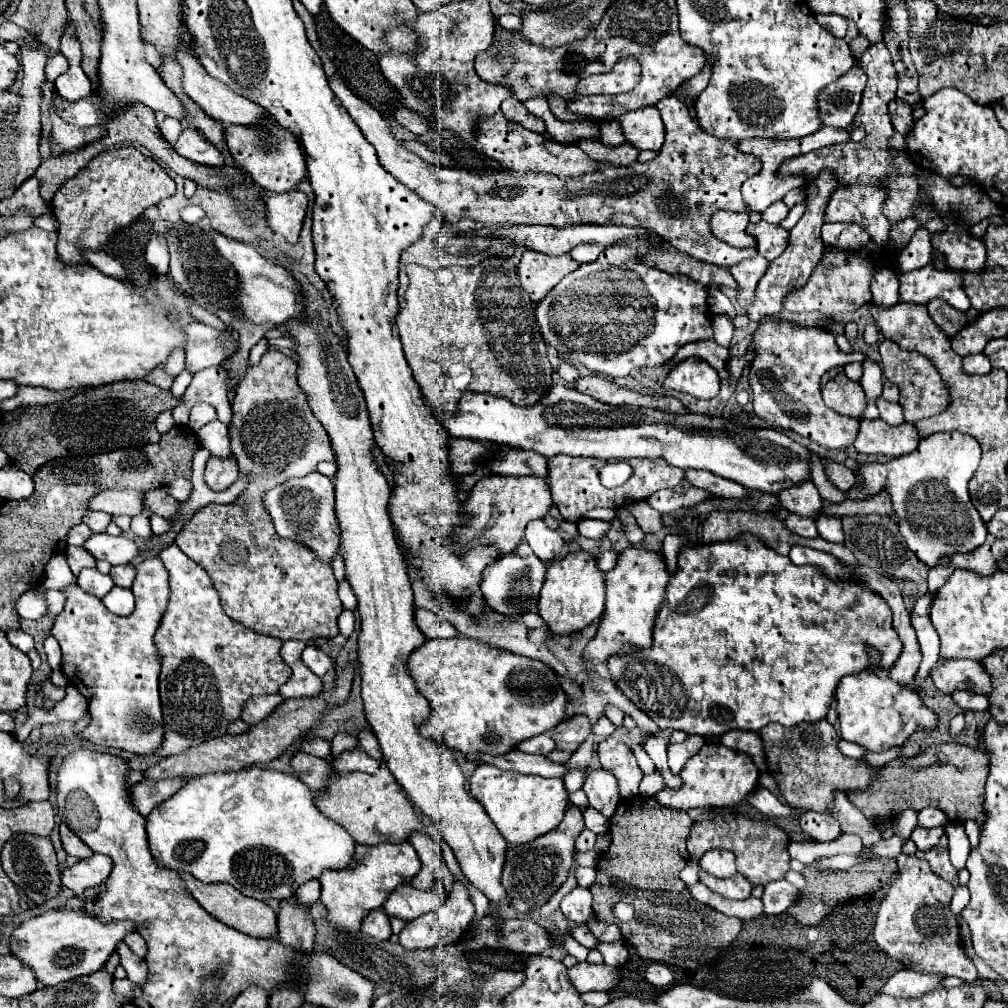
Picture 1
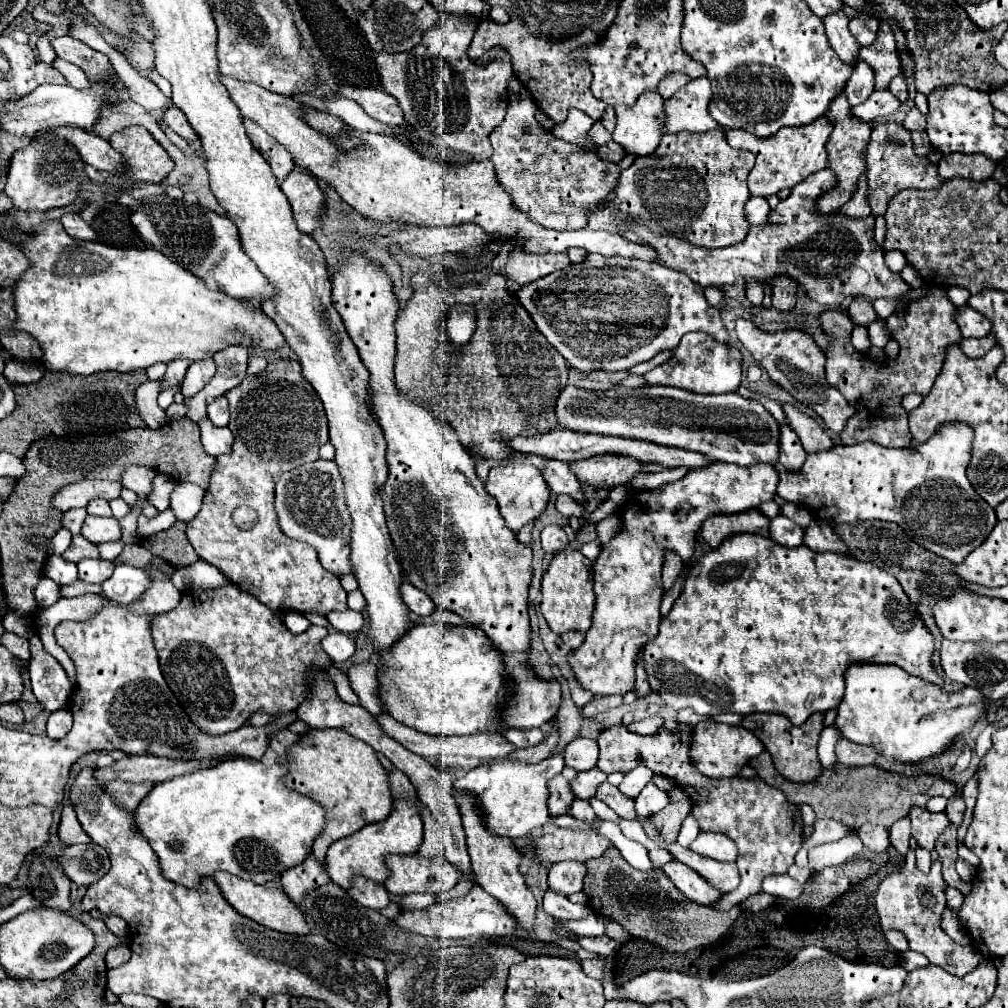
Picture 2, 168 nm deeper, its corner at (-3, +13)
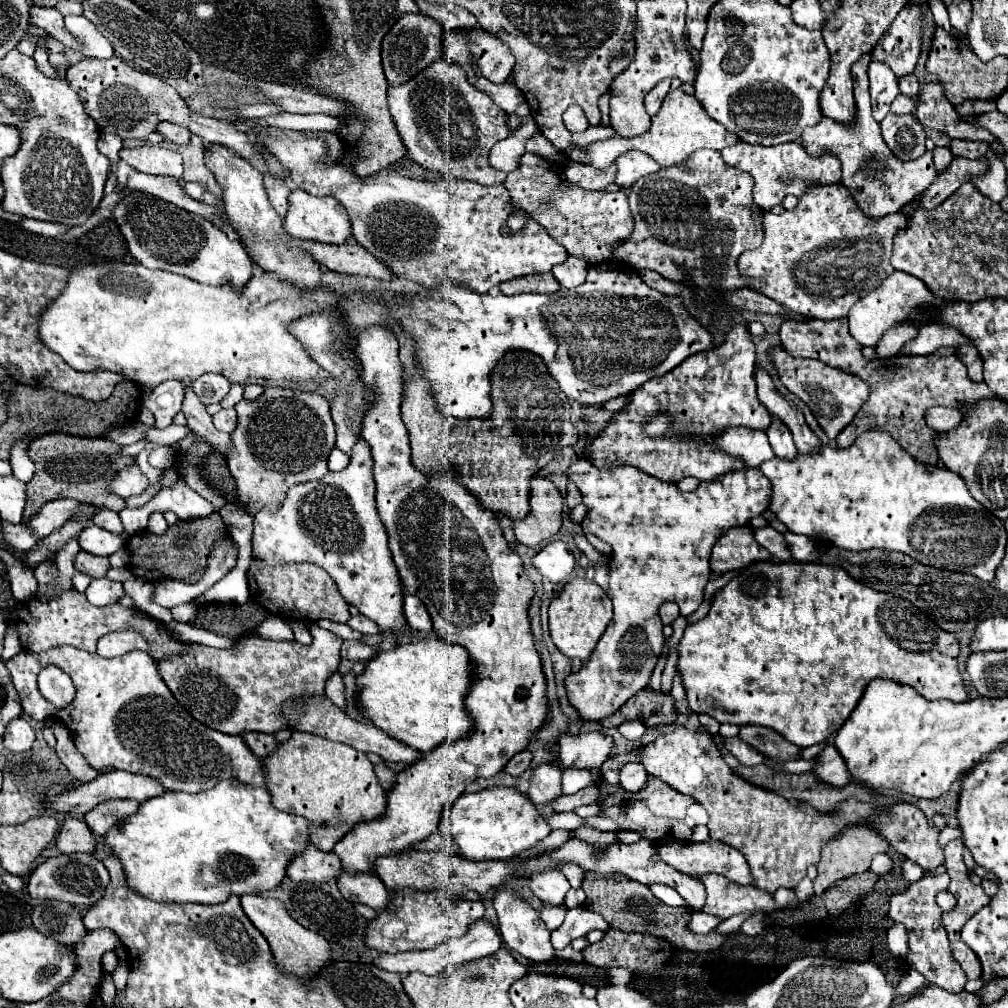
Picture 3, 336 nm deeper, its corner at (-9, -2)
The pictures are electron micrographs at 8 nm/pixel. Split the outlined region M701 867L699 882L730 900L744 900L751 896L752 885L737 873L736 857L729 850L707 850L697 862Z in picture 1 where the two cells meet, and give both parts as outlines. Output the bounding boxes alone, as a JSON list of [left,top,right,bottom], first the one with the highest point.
[[697,850,737,878],[698,869,753,901]]

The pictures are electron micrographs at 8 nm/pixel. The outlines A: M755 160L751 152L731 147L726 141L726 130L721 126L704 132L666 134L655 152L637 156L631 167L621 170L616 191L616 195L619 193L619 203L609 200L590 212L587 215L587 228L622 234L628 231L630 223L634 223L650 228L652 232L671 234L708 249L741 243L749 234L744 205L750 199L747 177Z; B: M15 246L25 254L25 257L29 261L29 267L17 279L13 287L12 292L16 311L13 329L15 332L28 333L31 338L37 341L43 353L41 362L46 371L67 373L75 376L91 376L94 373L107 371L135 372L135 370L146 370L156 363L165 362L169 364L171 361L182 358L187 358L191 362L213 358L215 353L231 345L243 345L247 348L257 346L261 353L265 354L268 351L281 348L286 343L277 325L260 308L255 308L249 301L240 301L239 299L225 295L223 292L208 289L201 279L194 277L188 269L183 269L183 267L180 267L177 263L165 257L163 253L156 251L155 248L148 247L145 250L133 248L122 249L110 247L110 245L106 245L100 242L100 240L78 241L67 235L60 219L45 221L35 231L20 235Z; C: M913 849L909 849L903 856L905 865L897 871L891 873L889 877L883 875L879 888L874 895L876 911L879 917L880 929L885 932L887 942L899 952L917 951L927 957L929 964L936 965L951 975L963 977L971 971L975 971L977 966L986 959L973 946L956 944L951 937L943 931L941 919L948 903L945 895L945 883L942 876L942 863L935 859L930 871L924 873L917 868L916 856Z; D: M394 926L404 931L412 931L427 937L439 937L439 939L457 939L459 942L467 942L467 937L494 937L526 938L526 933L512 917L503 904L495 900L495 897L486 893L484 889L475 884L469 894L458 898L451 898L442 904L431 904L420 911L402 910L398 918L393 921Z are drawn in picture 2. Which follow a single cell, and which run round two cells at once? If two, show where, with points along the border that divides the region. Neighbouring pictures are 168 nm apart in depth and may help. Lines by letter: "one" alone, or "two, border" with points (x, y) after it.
A: one
B: one
C: two, border (885, 933), (889, 929), (898, 930), (905, 937), (909, 948)
D: one

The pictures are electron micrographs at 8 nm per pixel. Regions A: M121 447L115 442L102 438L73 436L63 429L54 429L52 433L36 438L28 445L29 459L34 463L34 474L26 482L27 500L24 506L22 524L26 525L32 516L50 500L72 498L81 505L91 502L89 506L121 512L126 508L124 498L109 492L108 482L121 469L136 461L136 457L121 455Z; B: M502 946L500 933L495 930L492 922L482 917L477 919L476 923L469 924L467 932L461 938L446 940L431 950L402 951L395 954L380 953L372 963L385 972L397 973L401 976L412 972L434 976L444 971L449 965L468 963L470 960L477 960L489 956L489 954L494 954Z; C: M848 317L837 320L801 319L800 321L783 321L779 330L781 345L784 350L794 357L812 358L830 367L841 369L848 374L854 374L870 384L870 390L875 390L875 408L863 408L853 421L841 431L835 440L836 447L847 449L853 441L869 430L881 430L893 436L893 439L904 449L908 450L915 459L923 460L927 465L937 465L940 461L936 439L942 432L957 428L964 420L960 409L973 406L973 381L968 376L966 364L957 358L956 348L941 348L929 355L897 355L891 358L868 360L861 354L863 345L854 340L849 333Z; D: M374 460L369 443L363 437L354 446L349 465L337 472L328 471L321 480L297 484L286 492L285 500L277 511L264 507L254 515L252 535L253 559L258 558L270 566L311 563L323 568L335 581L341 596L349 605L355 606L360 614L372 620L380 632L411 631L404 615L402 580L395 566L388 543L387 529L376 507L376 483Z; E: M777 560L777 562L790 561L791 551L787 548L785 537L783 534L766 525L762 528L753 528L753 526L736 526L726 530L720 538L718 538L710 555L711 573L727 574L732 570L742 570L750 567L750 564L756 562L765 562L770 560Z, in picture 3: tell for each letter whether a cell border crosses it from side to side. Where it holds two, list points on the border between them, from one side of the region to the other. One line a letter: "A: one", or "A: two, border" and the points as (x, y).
A: one
B: one
C: two, border (959, 409), (947, 406), (932, 406), (925, 411), (925, 421), (940, 432)
D: one
E: two, border (753, 528), (752, 535), (754, 539), (773, 558)

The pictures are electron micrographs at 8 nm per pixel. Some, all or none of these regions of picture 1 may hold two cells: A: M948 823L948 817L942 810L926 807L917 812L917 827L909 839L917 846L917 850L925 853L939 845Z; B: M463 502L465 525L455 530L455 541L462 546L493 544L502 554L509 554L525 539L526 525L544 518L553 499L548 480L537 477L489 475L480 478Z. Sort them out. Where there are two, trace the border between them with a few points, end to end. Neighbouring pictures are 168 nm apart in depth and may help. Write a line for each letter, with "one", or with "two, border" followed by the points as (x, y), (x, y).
A: two, border (917, 827), (934, 827), (938, 825), (944, 827)
B: one

